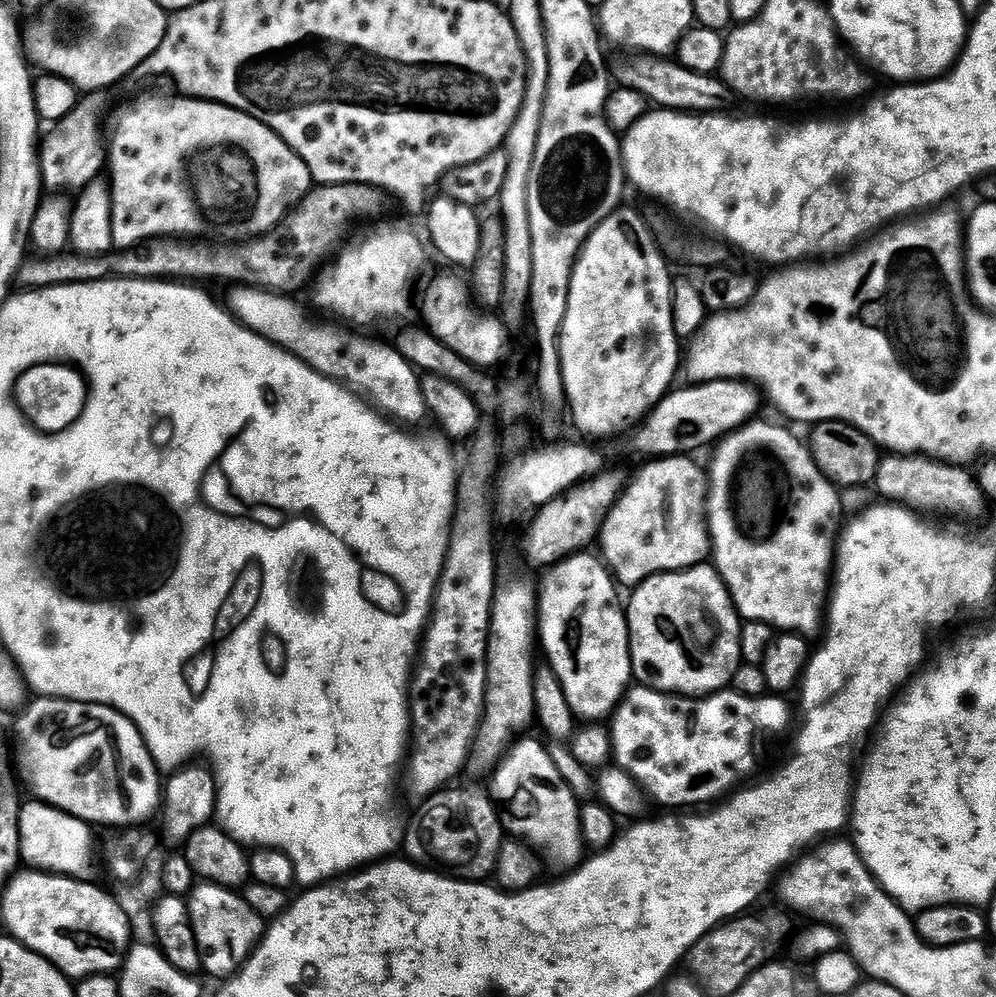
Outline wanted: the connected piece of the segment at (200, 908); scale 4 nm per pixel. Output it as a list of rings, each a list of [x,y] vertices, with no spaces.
[[[197,883],[187,901],[194,938],[198,938],[198,950],[204,963],[203,971],[212,976],[224,976],[220,978],[235,976],[260,943],[266,931],[266,921],[250,910],[239,891],[217,884]]]

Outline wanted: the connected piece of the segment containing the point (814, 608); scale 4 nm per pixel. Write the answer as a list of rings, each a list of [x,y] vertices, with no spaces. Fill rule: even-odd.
[[[749,422],[743,428],[728,433],[714,448],[716,457],[712,460],[712,472],[710,468],[710,491],[708,493],[708,531],[712,537],[711,555],[714,560],[716,556],[714,567],[724,579],[724,584],[728,587],[736,611],[745,621],[766,622],[772,625],[773,629],[812,638],[816,631],[818,631],[817,633],[821,631],[826,620],[826,605],[830,600],[830,581],[834,576],[834,557],[838,547],[838,533],[842,528],[839,496],[841,493],[838,491],[837,485],[830,483],[822,474],[822,470],[818,470],[818,466],[812,461],[811,451],[805,445],[804,448],[800,445],[798,437],[791,436],[786,429],[779,428],[776,424],[756,423]]]

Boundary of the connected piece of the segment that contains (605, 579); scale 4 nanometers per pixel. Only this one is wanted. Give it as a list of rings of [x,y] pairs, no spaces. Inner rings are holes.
[[[577,554],[569,556],[566,560],[561,560],[559,564],[552,565],[543,573],[544,581],[538,584],[538,640],[542,645],[542,652],[548,655],[546,660],[547,667],[551,668],[552,673],[558,678],[558,682],[562,682],[562,690],[566,694],[566,702],[570,702],[570,710],[581,721],[584,722],[604,722],[615,713],[620,701],[623,700],[625,692],[628,691],[633,683],[632,675],[632,643],[628,637],[628,617],[625,609],[615,604],[616,591],[618,585],[609,569],[605,567],[599,559],[596,560],[592,554]]]

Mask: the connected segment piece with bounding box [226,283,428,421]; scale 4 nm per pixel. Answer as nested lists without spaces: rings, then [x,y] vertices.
[[[241,283],[229,287],[227,291],[228,311],[254,334],[277,344],[279,348],[285,348],[318,374],[355,390],[387,417],[400,421],[420,420],[426,416],[428,407],[422,398],[417,369],[391,343],[379,344],[356,332],[323,324],[315,320],[298,301],[292,300],[296,298],[282,292],[269,292],[267,288],[252,288]]]

